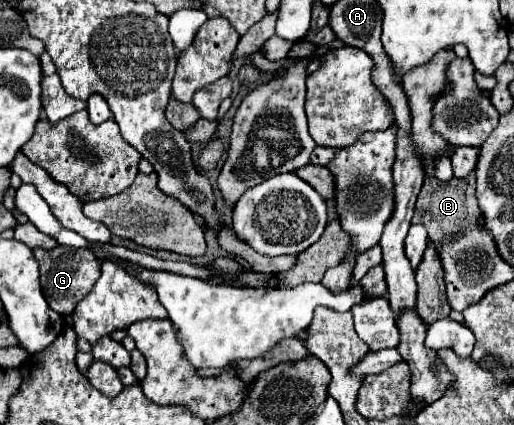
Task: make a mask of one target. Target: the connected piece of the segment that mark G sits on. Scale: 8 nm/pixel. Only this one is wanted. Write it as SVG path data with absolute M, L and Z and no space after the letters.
M56 246L50 252L36 248L34 256L40 264L40 282L46 302L66 302L68 310L74 310L74 302L80 302L94 286L100 274L100 260L94 256L92 250L84 248L70 248L70 246Z

